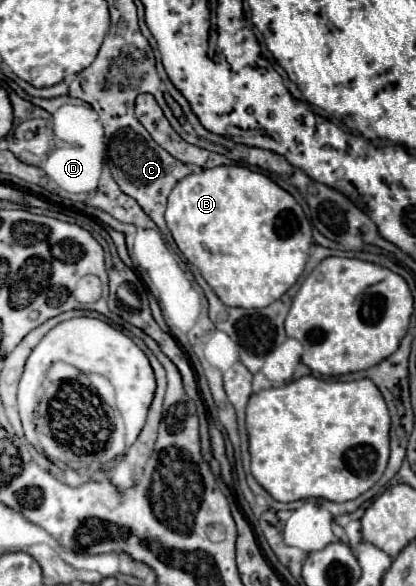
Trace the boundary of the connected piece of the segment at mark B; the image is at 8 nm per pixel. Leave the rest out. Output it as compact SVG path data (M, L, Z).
M215 166L185 176L169 194L165 220L179 250L195 268L199 268L205 282L225 306L265 308L279 300L303 274L313 242L309 220L295 198L271 178L251 172L245 166Z

